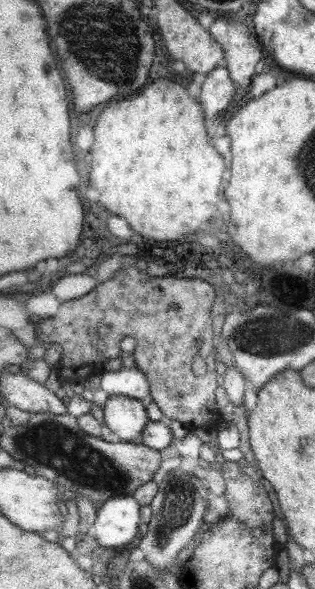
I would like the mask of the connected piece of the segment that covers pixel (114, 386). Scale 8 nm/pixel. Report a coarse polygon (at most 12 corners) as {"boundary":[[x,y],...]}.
{"boundary":[[137,367],[105,371],[94,401],[111,395],[149,397],[149,379]]}

